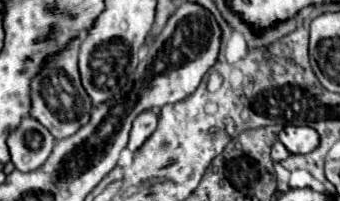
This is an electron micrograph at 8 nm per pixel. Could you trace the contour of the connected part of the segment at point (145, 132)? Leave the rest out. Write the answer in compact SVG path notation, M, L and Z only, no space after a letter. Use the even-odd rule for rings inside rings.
M151 109L139 113L135 119L135 125L131 127L131 137L129 137L127 149L129 151L139 149L145 143L145 139L155 131L155 127L157 127L157 115Z

